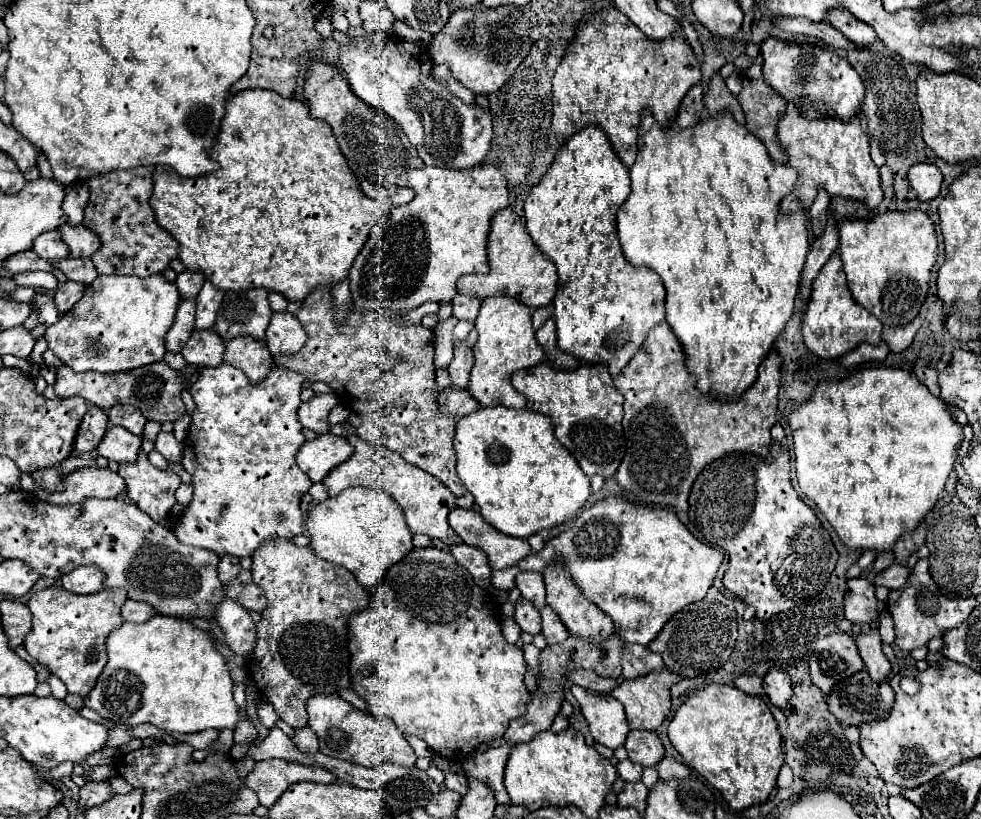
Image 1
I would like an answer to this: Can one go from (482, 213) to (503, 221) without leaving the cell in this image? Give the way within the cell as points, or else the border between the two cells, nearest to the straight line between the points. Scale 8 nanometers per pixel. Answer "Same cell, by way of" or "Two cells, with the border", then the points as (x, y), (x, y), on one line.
Two cells, with the border (456, 289), (457, 281), (462, 276), (468, 274), (487, 274), (490, 271), (488, 258), (488, 238), (491, 223), (493, 217), (501, 209), (508, 207)

